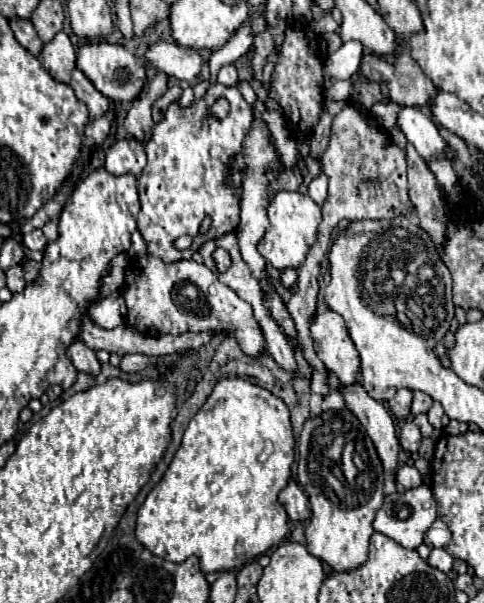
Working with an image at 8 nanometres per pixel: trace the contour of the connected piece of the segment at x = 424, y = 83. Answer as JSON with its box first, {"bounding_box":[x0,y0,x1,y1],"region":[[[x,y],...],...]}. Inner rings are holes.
{"bounding_box":[359,50,435,106],"region":[[[405,50],[395,64],[387,64],[381,58],[363,52],[359,74],[365,74],[365,78],[377,84],[385,82],[391,102],[399,106],[429,106],[435,92],[433,82],[409,56],[409,50]]]}

